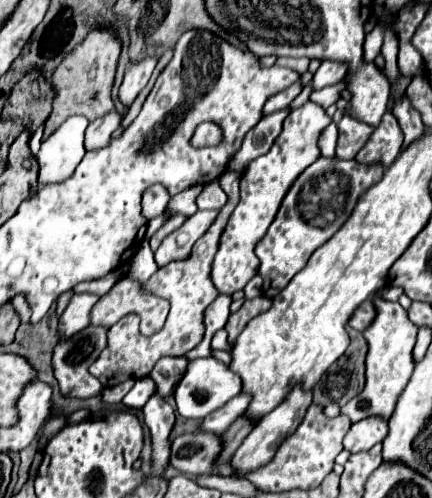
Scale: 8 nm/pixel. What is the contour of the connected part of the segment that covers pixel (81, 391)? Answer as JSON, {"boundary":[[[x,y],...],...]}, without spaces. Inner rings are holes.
{"boundary":[[[88,325],[86,329],[82,329],[80,333],[68,337],[68,339],[62,339],[56,347],[54,347],[54,359],[52,359],[52,365],[54,365],[54,377],[60,385],[60,391],[64,397],[78,397],[78,399],[88,399],[88,397],[94,397],[94,395],[100,395],[102,393],[102,385],[96,377],[90,375],[88,367],[98,359],[98,355],[104,351],[106,347],[106,333],[108,333],[108,327],[94,327],[94,325]]]}

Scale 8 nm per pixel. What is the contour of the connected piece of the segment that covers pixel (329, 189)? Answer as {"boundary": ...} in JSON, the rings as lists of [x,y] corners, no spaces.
{"boundary":[[[320,157],[312,163],[286,193],[276,219],[272,221],[266,237],[256,245],[256,255],[260,259],[260,277],[264,279],[262,293],[266,297],[276,297],[290,279],[304,269],[310,255],[324,245],[350,217],[358,197],[372,185],[376,185],[384,175],[382,165],[362,165],[344,159]]]}

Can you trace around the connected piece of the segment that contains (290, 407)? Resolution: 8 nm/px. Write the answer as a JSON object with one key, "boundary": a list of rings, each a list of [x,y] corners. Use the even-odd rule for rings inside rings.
{"boundary":[[[292,389],[292,393],[286,397],[286,401],[280,403],[272,413],[266,413],[266,415],[258,421],[258,425],[252,429],[252,433],[242,441],[242,445],[238,447],[238,451],[236,451],[234,457],[232,457],[234,469],[238,469],[240,473],[248,473],[248,471],[252,471],[252,469],[264,465],[266,461],[270,461],[270,459],[274,457],[274,453],[276,453],[276,447],[278,447],[288,435],[292,435],[292,433],[298,429],[298,425],[302,423],[304,415],[306,415],[306,411],[308,411],[308,407],[310,407],[310,403],[312,403],[312,391],[304,393],[304,389]]]}

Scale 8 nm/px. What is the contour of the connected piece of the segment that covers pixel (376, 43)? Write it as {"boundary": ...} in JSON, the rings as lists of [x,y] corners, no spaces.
{"boundary":[[[376,25],[374,31],[366,35],[366,43],[364,43],[364,59],[374,61],[374,57],[380,53],[380,47],[382,47],[382,35],[384,35],[382,29],[384,29],[384,27]]]}

